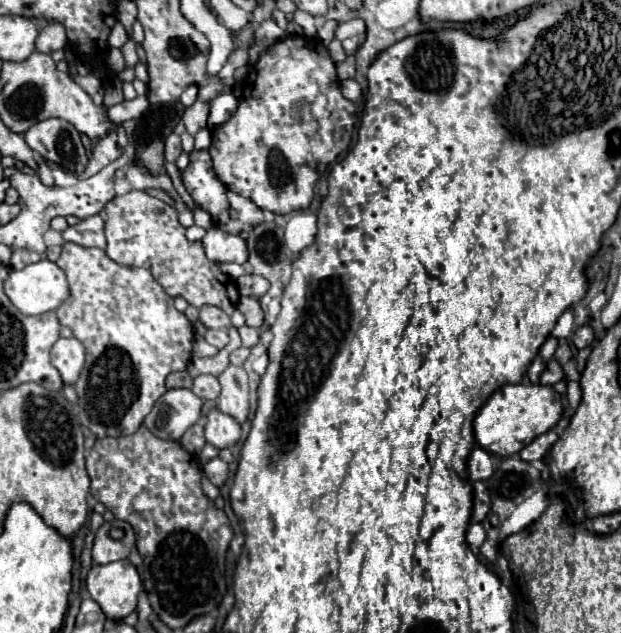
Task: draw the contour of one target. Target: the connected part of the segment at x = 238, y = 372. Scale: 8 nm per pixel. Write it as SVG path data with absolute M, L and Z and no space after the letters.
M228 366L220 376L222 394L216 400L216 406L220 412L232 416L238 424L244 424L248 420L250 402L248 402L248 376L242 366Z

